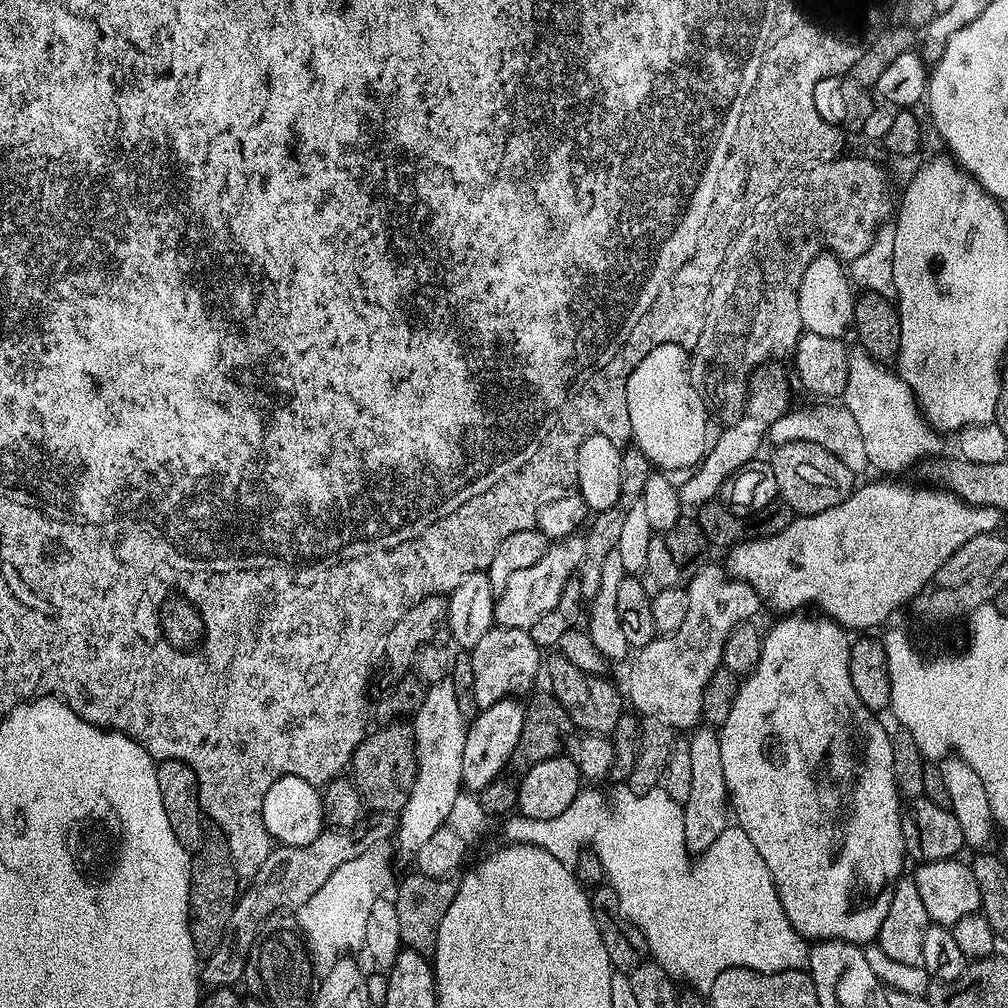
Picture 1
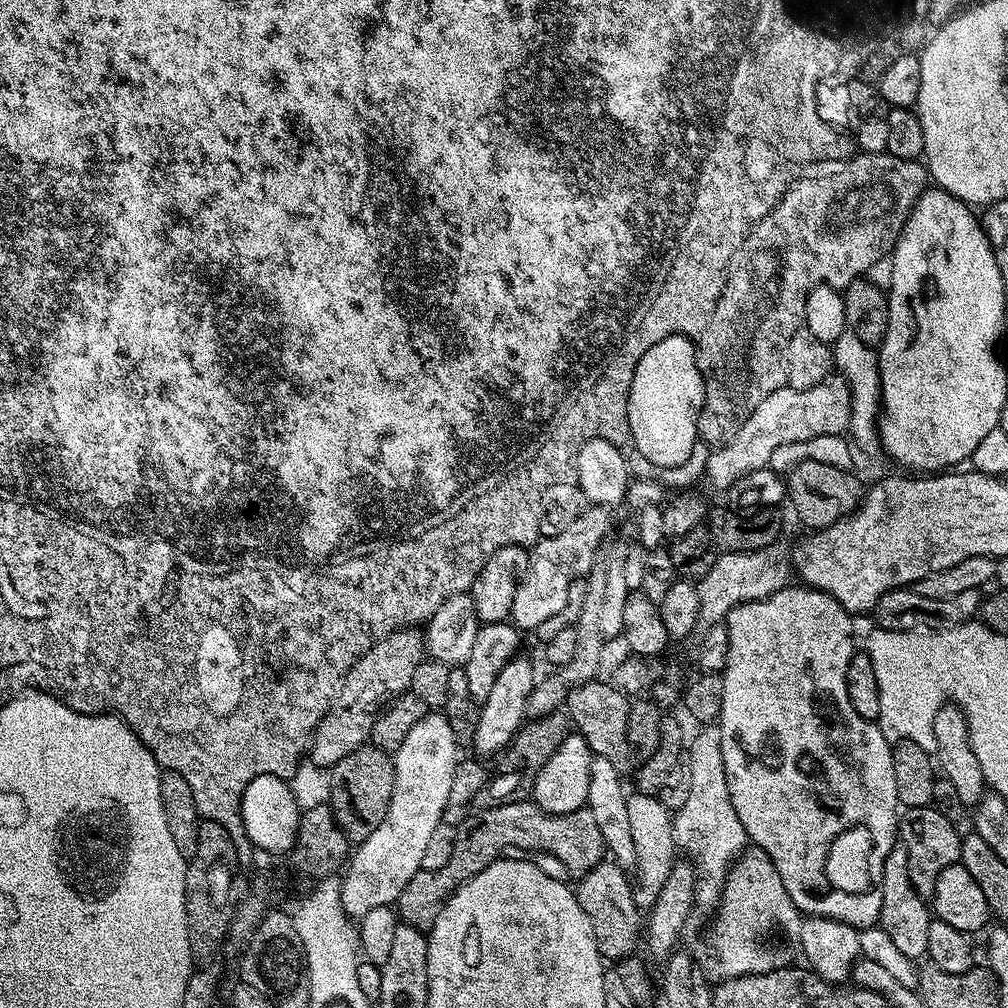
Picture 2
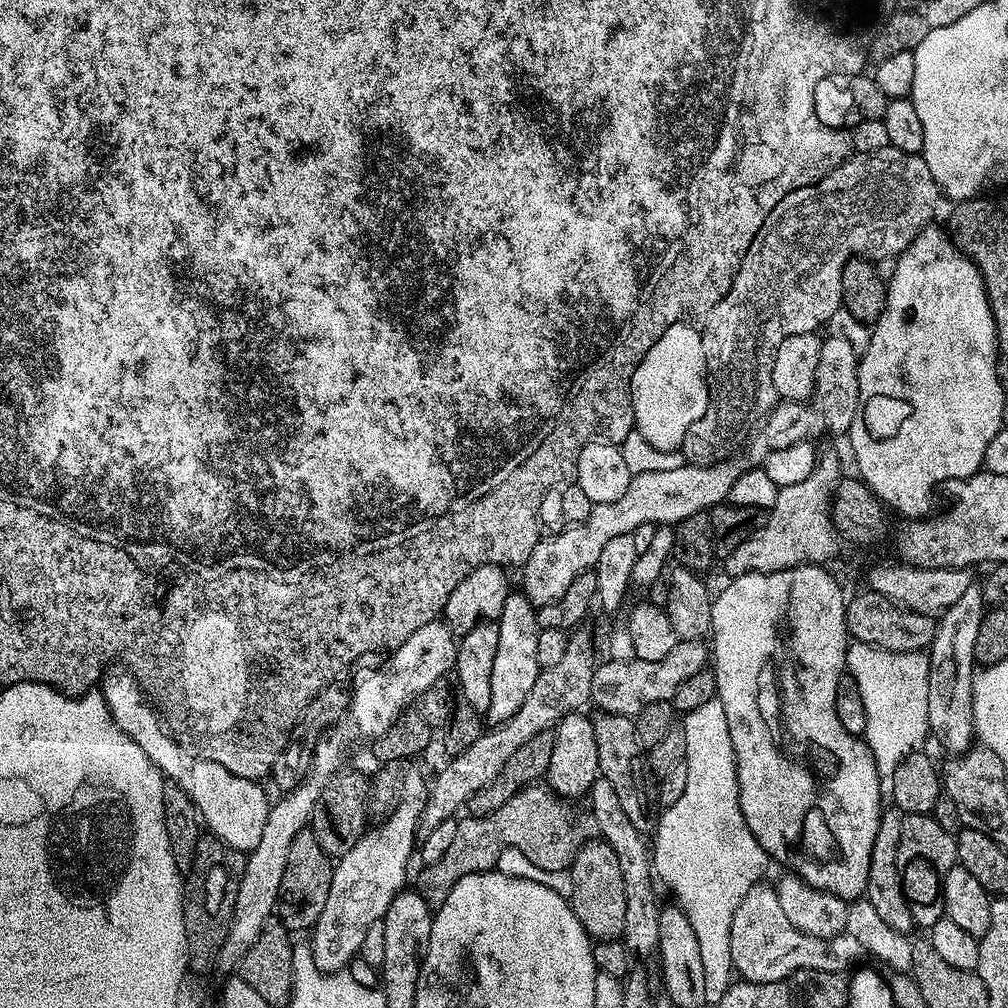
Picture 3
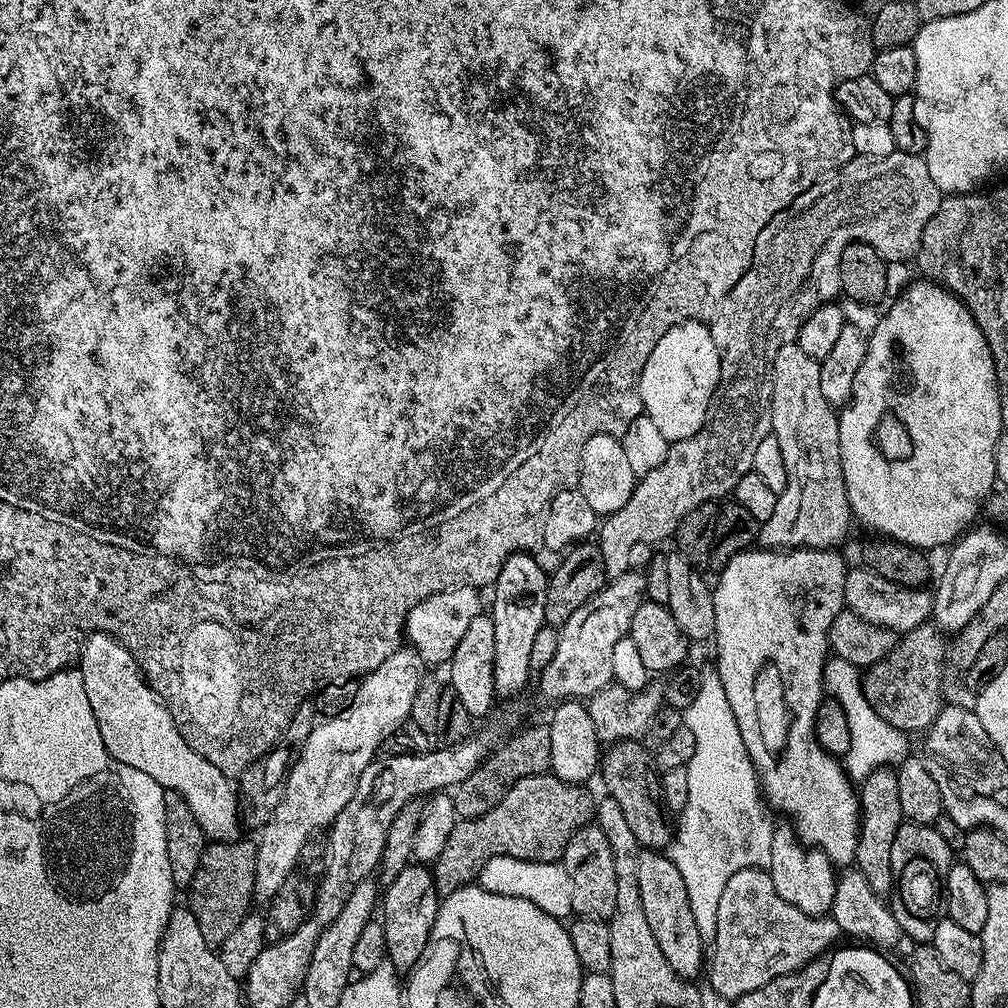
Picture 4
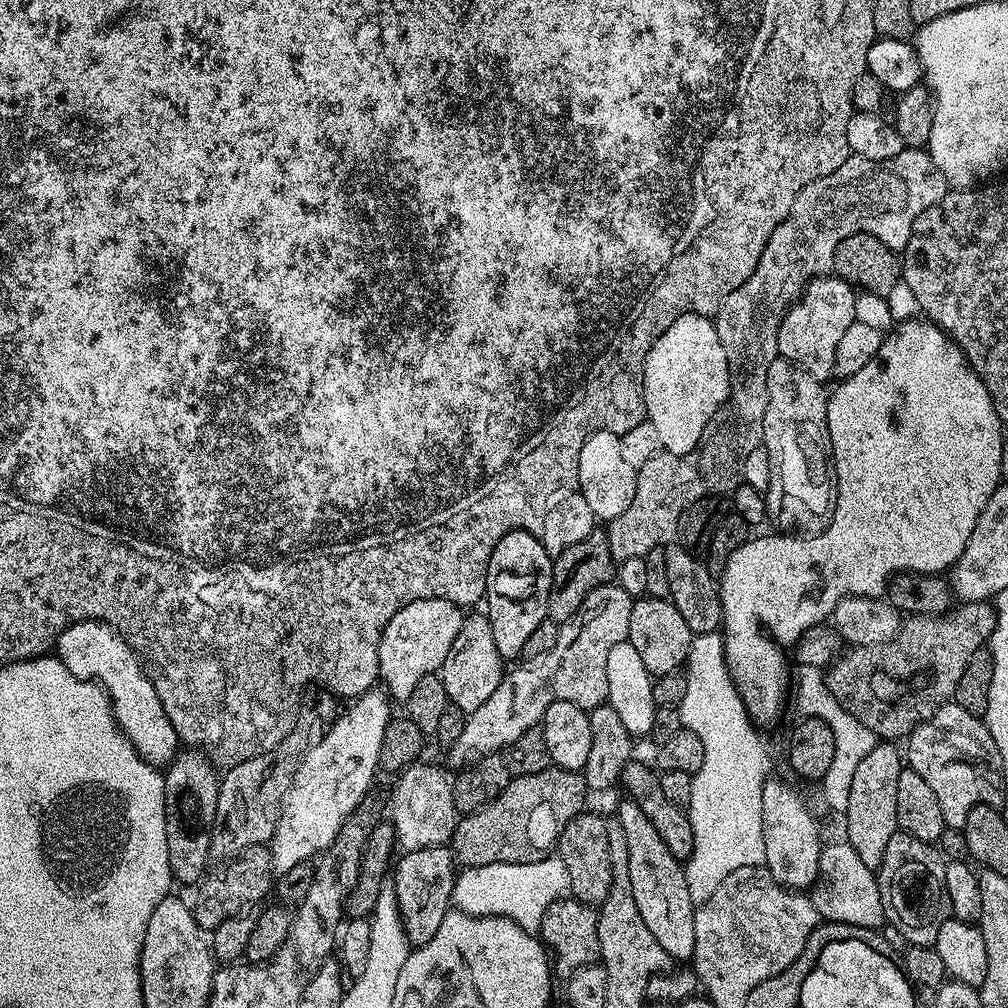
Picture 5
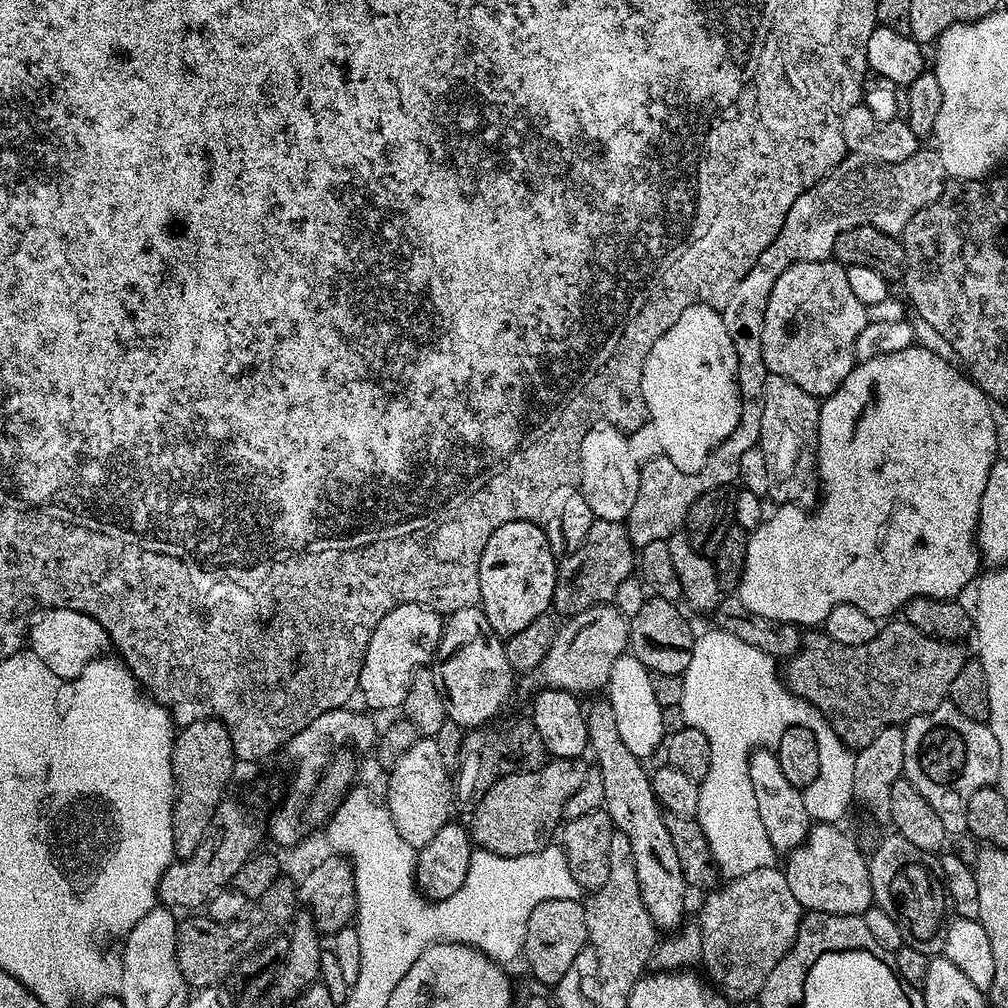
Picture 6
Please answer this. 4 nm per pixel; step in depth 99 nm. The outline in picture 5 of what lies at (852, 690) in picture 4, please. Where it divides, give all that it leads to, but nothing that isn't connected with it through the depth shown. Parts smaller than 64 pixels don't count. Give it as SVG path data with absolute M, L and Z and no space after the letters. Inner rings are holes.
M801 664L795 669L794 704L795 700L801 717L816 716L827 724L832 724L833 721L836 723L832 733L838 754L834 758L834 762L830 762L830 770L826 770L822 787L824 787L825 802L836 811L836 814L843 814L846 810L846 802L850 798L850 782L854 778L854 770L858 766L858 762L862 762L862 758L866 758L866 754L870 754L870 750L878 743L878 737L866 726L853 722L852 716L847 710L837 711L834 707L837 701L828 688L827 679L822 678L821 673L814 666ZM835 711L838 713L837 716ZM835 716L837 721L834 719Z

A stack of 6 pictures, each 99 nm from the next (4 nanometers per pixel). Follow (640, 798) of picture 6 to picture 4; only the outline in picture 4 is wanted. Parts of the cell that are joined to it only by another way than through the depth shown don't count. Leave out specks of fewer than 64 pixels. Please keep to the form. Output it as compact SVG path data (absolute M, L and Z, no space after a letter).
M647 850L641 851L638 858L638 894L642 894L642 911L646 913L646 922L650 925L650 931L654 933L654 938L658 942L658 946L662 950L662 955L666 958L666 962L670 962L670 970L674 970L674 974L678 974L682 980L695 981L696 975L701 975L702 969L706 964L706 941L704 941L698 934L698 925L694 922L694 914L690 910L690 897L686 895L686 882L682 882L682 874L678 874L678 866L674 866L671 855L664 852L649 852Z

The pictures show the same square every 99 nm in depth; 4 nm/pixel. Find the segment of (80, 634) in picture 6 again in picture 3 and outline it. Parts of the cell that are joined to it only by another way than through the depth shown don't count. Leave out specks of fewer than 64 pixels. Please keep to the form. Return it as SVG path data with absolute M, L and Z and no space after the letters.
M119 671L113 676L105 675L102 680L104 701L112 720L144 751L146 758L150 758L150 762L154 762L154 766L159 768L171 783L179 786L192 799L203 827L207 831L209 828L212 831L209 833L215 839L230 846L235 852L252 852L262 838L270 807L270 799L268 800L264 793L263 783L230 774L226 766L213 760L188 760L187 754L176 745L177 737L166 731L159 711L144 695L136 677L127 671Z

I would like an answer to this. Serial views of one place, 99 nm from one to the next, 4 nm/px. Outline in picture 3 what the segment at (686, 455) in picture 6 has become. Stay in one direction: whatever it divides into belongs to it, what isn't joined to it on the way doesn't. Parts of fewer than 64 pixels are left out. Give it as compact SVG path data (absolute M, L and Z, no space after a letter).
M681 322L664 331L662 338L646 350L646 358L638 362L638 370L634 370L632 379L635 431L640 432L650 446L658 446L658 450L666 452L683 445L686 430L706 414L710 395L704 338L690 325Z

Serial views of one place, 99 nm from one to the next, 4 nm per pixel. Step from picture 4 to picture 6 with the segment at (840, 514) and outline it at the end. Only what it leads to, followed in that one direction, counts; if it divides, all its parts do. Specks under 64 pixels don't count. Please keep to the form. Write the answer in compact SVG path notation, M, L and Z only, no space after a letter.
M769 375L764 384L758 448L763 452L765 465L768 467L767 495L776 499L777 505L788 506L791 505L791 500L808 500L812 495L817 495L817 481L808 479L814 476L818 468L818 461L813 452L818 434L820 405L821 401L817 397L806 394L802 386L781 376Z

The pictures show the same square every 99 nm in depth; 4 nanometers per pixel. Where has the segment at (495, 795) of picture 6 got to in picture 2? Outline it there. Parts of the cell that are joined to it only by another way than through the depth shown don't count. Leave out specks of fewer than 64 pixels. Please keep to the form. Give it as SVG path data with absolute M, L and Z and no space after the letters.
M531 799L496 802L493 808L485 812L476 812L464 821L456 824L454 850L446 866L439 870L421 868L406 882L398 901L398 916L403 923L414 926L422 933L432 931L434 922L438 922L438 914L446 906L446 902L474 874L486 870L495 860L501 859L508 847L529 848L532 852L547 854L558 858L564 864L565 873L579 878L585 876L594 866L605 859L606 849L602 834L587 806L574 810L570 814L550 814L542 810Z

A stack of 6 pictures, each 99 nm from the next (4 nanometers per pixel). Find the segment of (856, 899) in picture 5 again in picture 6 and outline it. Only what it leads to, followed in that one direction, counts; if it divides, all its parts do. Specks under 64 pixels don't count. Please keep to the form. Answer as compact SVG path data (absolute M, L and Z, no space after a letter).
M813 823L808 839L787 853L788 865L783 865L782 871L801 909L831 916L860 916L873 907L868 860L842 829L835 824Z

